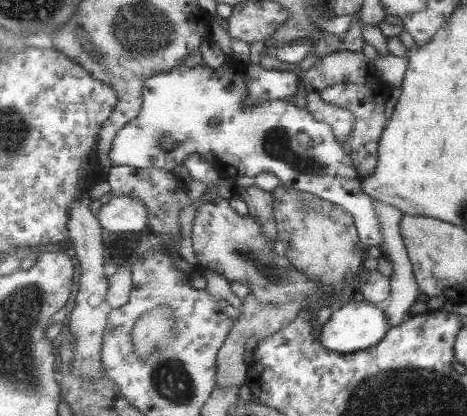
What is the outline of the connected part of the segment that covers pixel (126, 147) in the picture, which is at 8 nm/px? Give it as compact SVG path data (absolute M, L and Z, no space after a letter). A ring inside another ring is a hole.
M234 60L224 62L218 69L205 64L196 65L196 68L182 66L178 70L172 69L172 72L150 77L144 85L143 110L137 119L128 122L116 135L110 152L112 164L171 171L176 166L184 165L188 155L197 153L206 156L210 164L231 178L249 176L254 179L264 172L272 172L282 179L282 184L312 193L351 212L363 243L368 247L382 249L384 230L379 213L376 212L376 200L364 192L364 177L356 170L350 154L344 152L330 123L316 120L310 110L300 108L287 99L262 101L254 107L244 108L242 102L248 98L247 70L248 64ZM164 137L176 139L179 146L173 152L166 153L160 148Z

